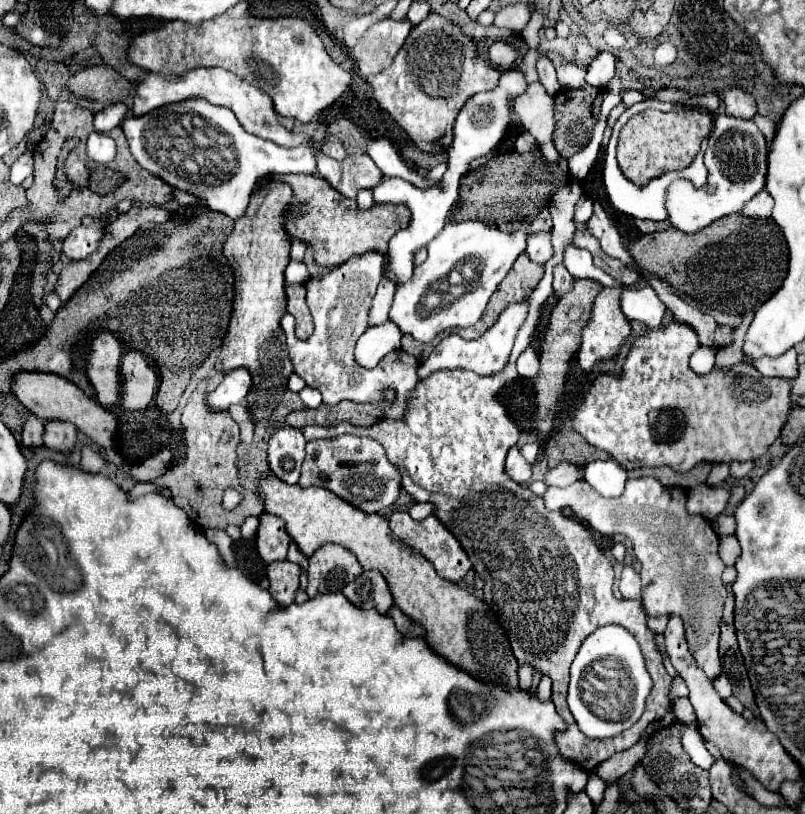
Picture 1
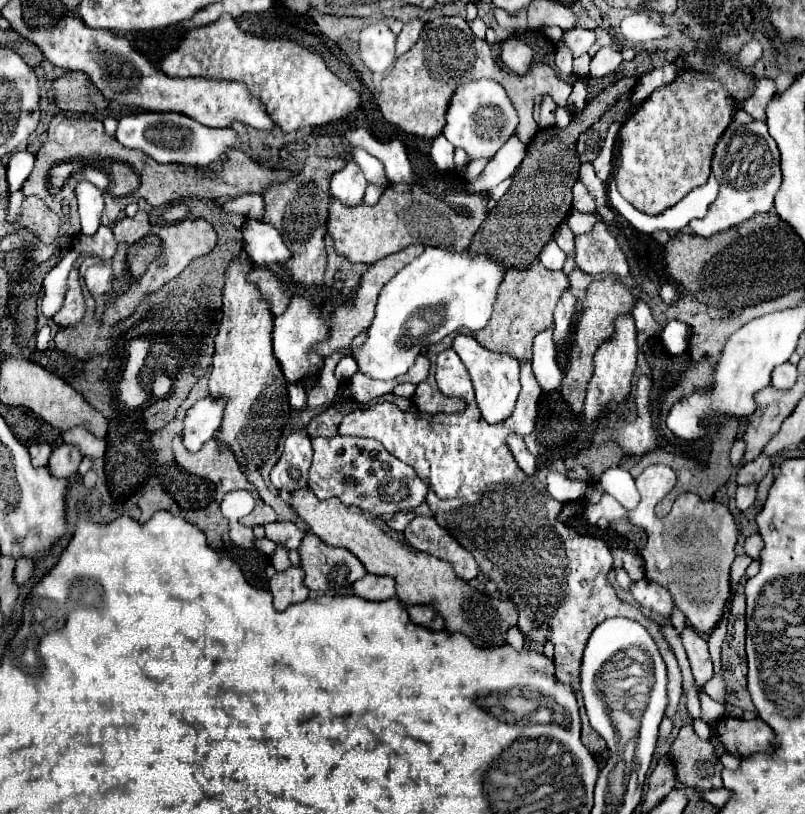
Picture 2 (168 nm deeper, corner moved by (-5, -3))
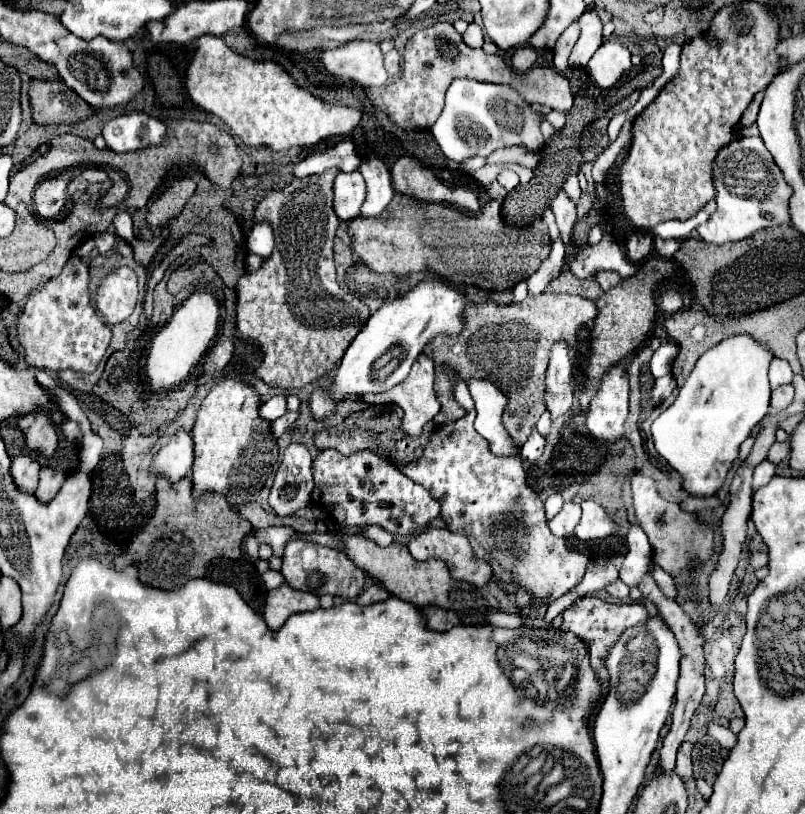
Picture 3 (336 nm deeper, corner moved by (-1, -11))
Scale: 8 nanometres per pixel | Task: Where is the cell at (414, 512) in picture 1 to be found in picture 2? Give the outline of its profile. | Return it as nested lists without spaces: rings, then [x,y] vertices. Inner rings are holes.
[[[404,512],[404,514],[394,514],[390,520],[386,520],[388,526],[392,526],[392,530],[398,530],[398,532],[404,532],[406,530],[406,524],[414,518],[414,512]]]

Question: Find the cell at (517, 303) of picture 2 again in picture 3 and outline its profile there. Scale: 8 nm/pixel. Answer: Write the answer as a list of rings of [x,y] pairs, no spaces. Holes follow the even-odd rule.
[[[545,292],[536,296],[530,295],[520,304],[496,304],[492,300],[484,300],[484,302],[468,306],[468,330],[464,330],[464,334],[458,334],[456,338],[440,336],[432,340],[424,350],[424,354],[428,354],[428,358],[432,358],[436,364],[436,398],[442,406],[440,412],[432,420],[436,424],[446,424],[464,416],[464,408],[458,406],[452,398],[452,388],[448,386],[448,378],[440,374],[440,362],[452,362],[452,366],[456,366],[456,372],[460,372],[464,380],[468,378],[468,374],[480,374],[480,378],[492,378],[492,382],[508,390],[510,402],[508,402],[508,412],[504,412],[504,426],[506,430],[510,430],[512,440],[518,446],[522,446],[532,434],[532,426],[538,422],[538,416],[544,412],[544,372],[546,372],[548,350],[552,342],[568,340],[568,344],[574,346],[576,332],[584,324],[590,324],[594,318],[596,318],[596,304],[592,300],[586,300],[578,294],[568,294],[568,292],[558,295]]]

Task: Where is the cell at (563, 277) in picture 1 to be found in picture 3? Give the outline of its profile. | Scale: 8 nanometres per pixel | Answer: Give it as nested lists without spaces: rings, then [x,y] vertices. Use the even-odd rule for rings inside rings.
[[[558,340],[552,344],[550,362],[546,370],[546,408],[550,410],[552,420],[568,412],[572,400],[572,348],[568,342]]]

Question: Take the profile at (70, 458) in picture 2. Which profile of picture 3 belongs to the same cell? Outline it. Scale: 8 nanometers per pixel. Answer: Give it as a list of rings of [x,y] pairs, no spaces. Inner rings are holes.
[[[46,466],[40,470],[40,486],[36,490],[36,496],[40,498],[40,502],[50,502],[58,490],[62,488],[62,484],[66,482],[68,474],[62,470],[56,470],[52,466]]]

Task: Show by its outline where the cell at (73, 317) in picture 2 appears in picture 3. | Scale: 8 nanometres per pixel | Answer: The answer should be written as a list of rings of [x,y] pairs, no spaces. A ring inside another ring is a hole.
[[[82,260],[64,266],[60,276],[48,280],[42,288],[32,292],[18,318],[18,340],[26,350],[26,362],[54,372],[64,368],[94,372],[108,348],[110,338],[112,332],[108,324],[96,316],[90,304],[88,266]]]

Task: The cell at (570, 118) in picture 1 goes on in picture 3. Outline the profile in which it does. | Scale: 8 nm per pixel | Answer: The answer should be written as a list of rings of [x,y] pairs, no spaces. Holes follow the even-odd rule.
[[[608,112],[606,116],[602,116],[600,120],[592,122],[584,132],[582,132],[582,140],[580,140],[580,154],[584,158],[584,162],[594,162],[606,148],[608,144],[608,132],[606,126],[610,122],[612,114]]]

